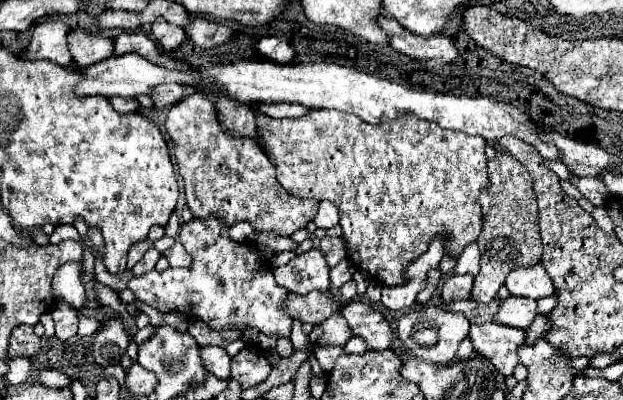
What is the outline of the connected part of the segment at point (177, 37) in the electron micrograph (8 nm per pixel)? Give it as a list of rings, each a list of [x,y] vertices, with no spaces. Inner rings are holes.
[[[159,17],[157,21],[151,23],[151,33],[153,33],[153,37],[159,41],[159,45],[165,51],[177,49],[185,39],[185,31],[175,27],[175,25],[171,25],[171,23],[167,23],[163,17]]]

